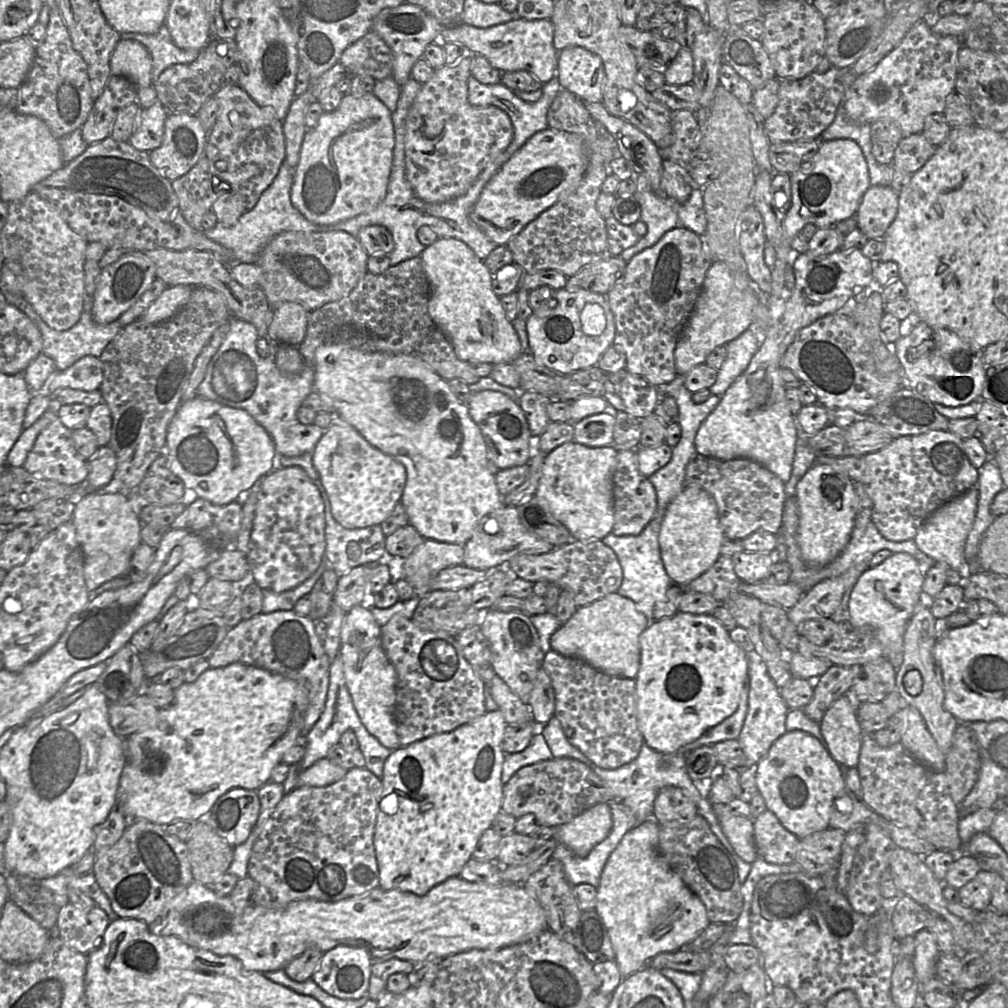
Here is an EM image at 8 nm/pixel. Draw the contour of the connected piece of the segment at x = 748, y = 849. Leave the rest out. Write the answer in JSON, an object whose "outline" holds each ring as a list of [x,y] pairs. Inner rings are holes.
{"outline":[[[723,803],[712,804],[712,809],[736,853],[745,862],[752,864],[758,857],[754,839],[754,820],[730,813],[727,805]]]}

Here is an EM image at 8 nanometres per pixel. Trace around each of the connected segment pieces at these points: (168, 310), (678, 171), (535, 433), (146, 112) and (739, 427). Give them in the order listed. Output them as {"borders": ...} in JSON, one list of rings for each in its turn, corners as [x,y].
{"borders":[[[[190,285],[167,287],[139,319],[150,324],[170,319],[188,301],[192,288]]],[[[663,159],[662,167],[661,189],[663,195],[677,203],[685,202],[696,186],[687,166]]],[[[520,391],[519,406],[523,410],[532,438],[538,438],[547,428],[550,420],[547,414],[551,399],[543,394]]],[[[157,100],[149,108],[142,108],[139,112],[138,125],[128,142],[137,150],[150,152],[162,143],[164,123],[168,111]]],[[[841,248],[827,256],[814,256],[808,252],[795,254],[792,265],[795,271],[795,286],[786,300],[780,319],[769,327],[764,341],[746,370],[721,396],[719,404],[703,421],[695,437],[695,448],[699,455],[720,460],[751,459],[776,474],[784,483],[792,473],[797,431],[796,415],[789,409],[785,397],[786,387],[780,376],[781,357],[799,330],[825,315],[836,313],[849,298],[860,292],[863,287],[871,285],[874,281],[875,263],[863,254],[862,249],[845,251]]]]}

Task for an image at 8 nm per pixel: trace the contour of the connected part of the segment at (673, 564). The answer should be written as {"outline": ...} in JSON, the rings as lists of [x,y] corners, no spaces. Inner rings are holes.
{"outline":[[[686,486],[668,504],[659,533],[663,565],[673,583],[683,587],[707,571],[718,559],[724,530],[715,499],[699,486]]]}

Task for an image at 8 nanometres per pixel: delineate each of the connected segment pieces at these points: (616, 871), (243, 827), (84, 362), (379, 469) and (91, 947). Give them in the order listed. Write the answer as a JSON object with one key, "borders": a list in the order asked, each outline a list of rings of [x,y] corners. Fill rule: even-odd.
{"borders":[[[[647,820],[628,831],[610,854],[602,871],[600,884],[596,888],[594,910],[606,928],[622,977],[637,972],[660,953],[680,950],[696,939],[710,924],[703,903],[673,871],[661,853],[659,828],[659,823],[655,820]]],[[[233,788],[218,798],[204,820],[236,847],[246,841],[260,812],[256,790]]],[[[84,356],[69,368],[53,372],[37,393],[52,397],[52,393],[58,388],[94,391],[100,389],[102,379],[100,358]]],[[[336,415],[314,447],[312,463],[328,495],[333,517],[346,529],[380,525],[400,501],[406,483],[406,470],[400,462],[373,447]]],[[[69,902],[60,908],[56,926],[67,946],[88,955],[101,946],[110,922],[106,912],[98,907],[82,909]]]]}

